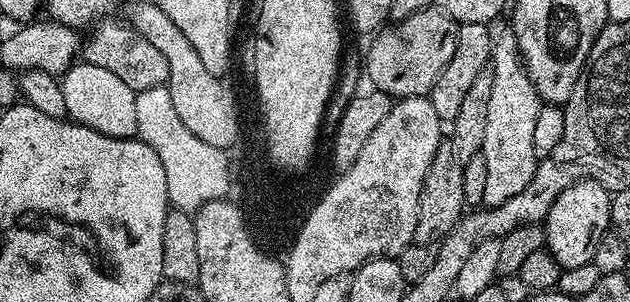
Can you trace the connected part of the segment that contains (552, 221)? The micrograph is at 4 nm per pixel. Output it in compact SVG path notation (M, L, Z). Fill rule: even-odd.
M579 180L569 190L557 194L557 202L549 206L545 221L545 248L562 269L573 266L585 266L595 259L597 242L612 227L612 193L596 180Z

